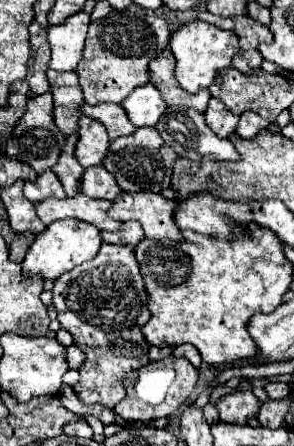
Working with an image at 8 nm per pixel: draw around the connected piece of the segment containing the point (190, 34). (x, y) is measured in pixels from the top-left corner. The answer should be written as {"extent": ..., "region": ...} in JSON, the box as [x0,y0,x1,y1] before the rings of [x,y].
{"extent":[170,21,240,93],"region":[[[190,21],[182,25],[176,33],[172,33],[170,49],[178,61],[174,75],[180,87],[188,93],[198,93],[202,89],[208,89],[224,69],[232,67],[232,59],[240,49],[240,41],[238,35],[234,35],[232,31],[224,31],[204,21]]]}

